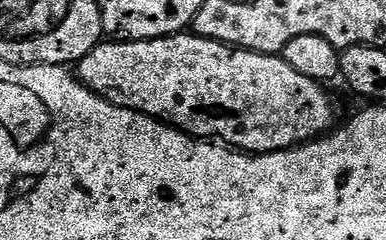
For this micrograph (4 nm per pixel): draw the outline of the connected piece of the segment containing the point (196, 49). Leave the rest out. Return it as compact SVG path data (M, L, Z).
M176 34L173 36L162 36L156 40L124 40L122 42L101 42L85 58L78 61L77 75L79 81L96 92L98 96L104 96L111 104L116 104L122 108L132 108L134 112L144 112L146 116L153 116L160 121L166 122L181 132L187 133L192 138L209 140L212 142L222 142L236 150L242 150L248 154L262 154L264 152L284 152L286 148L298 148L301 144L317 140L321 136L326 136L336 127L335 104L331 101L331 96L326 92L324 85L318 80L305 78L305 74L297 74L289 62L285 62L282 55L276 54L266 56L260 52L248 52L246 50L236 50L229 44L222 44L209 38L201 38L194 34Z

